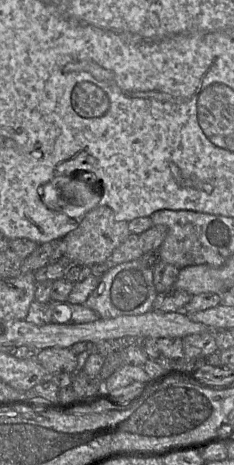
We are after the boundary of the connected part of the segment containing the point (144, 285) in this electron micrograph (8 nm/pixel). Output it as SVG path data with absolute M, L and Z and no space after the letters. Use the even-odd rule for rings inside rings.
M139 259L111 266L99 279L98 286L90 294L85 305L94 310L99 318L110 319L125 315L144 314L152 309L154 299L157 295L153 283L153 267Z

